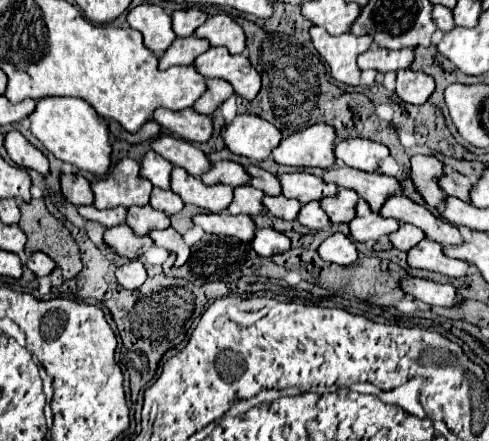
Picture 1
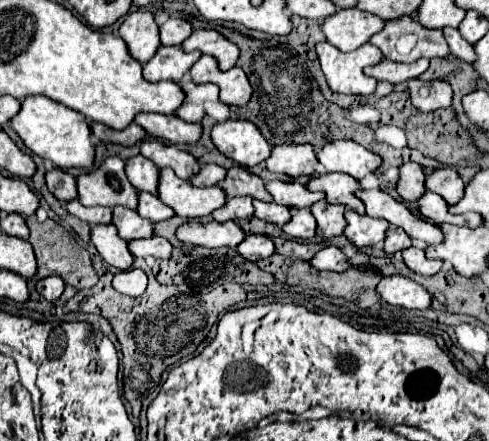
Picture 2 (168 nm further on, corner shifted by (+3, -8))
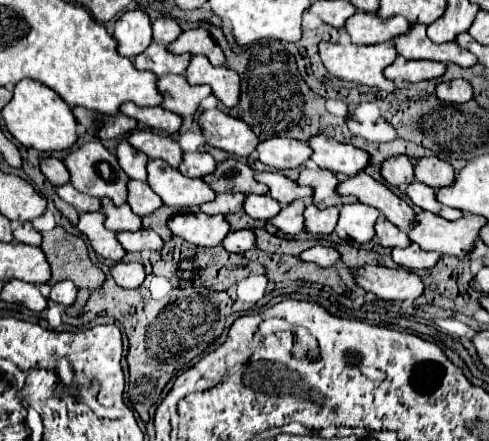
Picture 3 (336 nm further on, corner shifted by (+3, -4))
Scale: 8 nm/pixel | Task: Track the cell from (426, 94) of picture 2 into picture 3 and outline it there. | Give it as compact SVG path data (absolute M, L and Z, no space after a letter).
M451 80L451 82L441 82L435 86L435 96L439 100L445 102L453 102L453 104L461 104L473 98L473 90L469 86L469 82L465 80Z

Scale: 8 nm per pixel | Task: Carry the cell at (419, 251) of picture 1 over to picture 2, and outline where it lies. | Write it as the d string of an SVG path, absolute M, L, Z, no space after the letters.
M415 246L403 250L401 256L403 256L403 262L407 264L409 270L413 270L417 274L425 274L425 276L437 274L441 270L441 264L443 264L441 260L429 260L429 258L425 258L425 252L421 248L415 248Z

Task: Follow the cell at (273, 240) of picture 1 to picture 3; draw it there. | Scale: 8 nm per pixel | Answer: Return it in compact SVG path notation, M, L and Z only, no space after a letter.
M237 230L237 232L229 232L227 234L227 238L223 240L223 246L229 252L245 254L245 252L257 248L257 242L255 242L253 230Z

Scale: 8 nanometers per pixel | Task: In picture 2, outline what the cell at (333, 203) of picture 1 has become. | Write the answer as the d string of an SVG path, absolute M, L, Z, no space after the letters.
M319 200L311 206L311 214L317 220L317 236L321 232L321 238L335 238L341 236L345 230L345 218L343 218L345 206L329 204L325 200Z

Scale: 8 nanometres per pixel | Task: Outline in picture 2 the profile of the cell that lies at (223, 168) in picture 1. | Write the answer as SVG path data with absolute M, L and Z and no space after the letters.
M201 164L199 172L193 174L189 178L189 182L193 186L215 186L217 182L221 182L225 178L225 174L227 174L227 170L217 164Z

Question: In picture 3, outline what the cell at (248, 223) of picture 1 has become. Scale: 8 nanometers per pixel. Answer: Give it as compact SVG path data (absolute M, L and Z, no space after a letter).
M203 212L175 214L167 224L173 234L195 246L219 246L229 234L229 222L225 216L207 216Z

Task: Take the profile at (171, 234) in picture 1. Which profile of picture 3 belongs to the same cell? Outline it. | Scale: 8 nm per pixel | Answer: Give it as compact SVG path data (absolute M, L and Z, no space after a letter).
M137 230L137 232L119 232L117 240L127 252L141 252L141 250L161 250L163 240L153 230Z

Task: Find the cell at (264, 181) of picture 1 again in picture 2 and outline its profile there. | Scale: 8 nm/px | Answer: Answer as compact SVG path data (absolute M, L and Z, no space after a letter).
M243 166L229 168L225 180L217 186L225 192L227 198L251 196L251 198L257 198L257 200L263 200L263 202L273 202L273 196L269 196L269 192L265 190L263 180Z

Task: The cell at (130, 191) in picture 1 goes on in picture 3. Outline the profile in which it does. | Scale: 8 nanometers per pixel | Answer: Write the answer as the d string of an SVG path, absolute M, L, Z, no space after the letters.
M89 142L89 144L81 146L79 150L71 152L65 158L65 166L71 172L71 184L79 192L89 194L89 196L97 196L97 198L105 198L107 196L117 206L127 202L127 182L129 182L129 176L121 170L121 166L117 162L117 156L111 154L101 142Z

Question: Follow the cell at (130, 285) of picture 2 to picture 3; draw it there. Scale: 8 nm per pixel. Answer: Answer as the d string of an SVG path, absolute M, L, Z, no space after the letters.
M117 262L111 268L111 276L121 288L139 288L145 280L145 268L141 262L131 262L131 264Z

